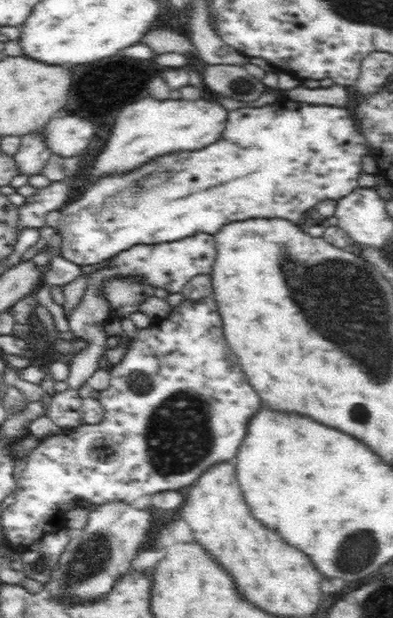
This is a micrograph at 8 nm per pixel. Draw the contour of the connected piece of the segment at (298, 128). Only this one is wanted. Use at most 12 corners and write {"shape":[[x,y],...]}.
{"shape":[[242,106],[221,137],[66,203],[62,258],[302,214],[358,186],[350,108]]}

